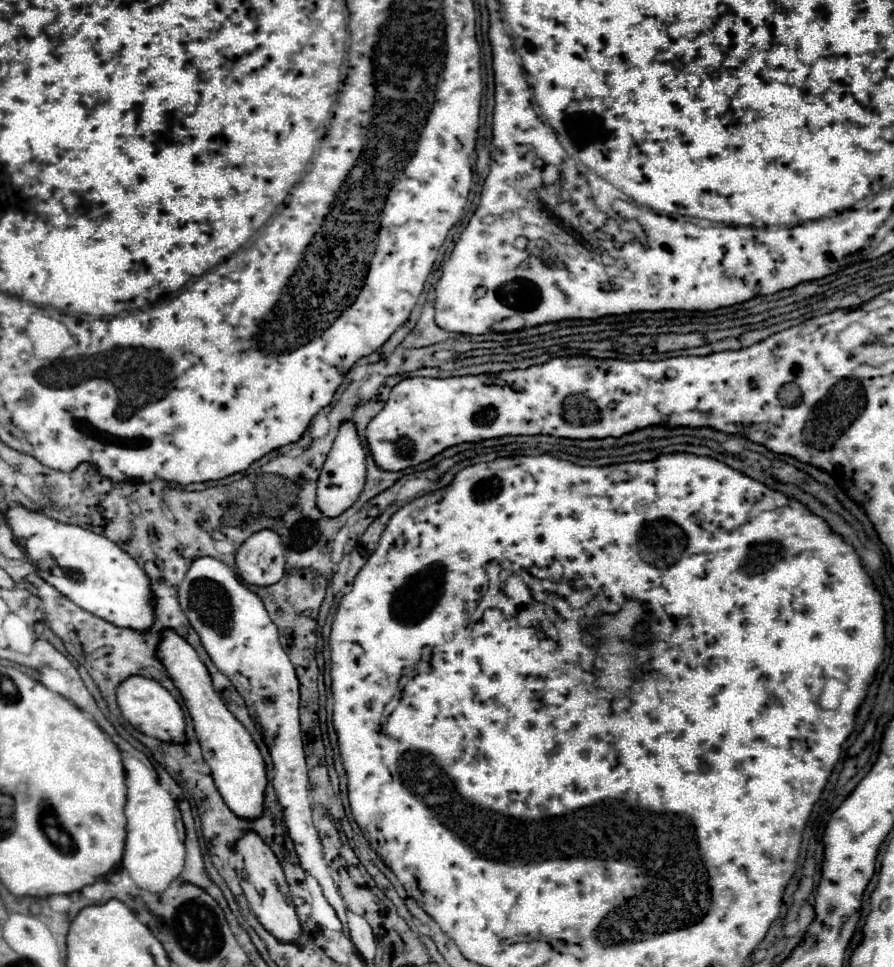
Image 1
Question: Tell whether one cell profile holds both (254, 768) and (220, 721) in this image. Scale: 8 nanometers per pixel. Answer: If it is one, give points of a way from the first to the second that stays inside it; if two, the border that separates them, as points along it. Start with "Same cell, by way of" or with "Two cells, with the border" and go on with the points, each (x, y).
Same cell, by way of (231, 750)

